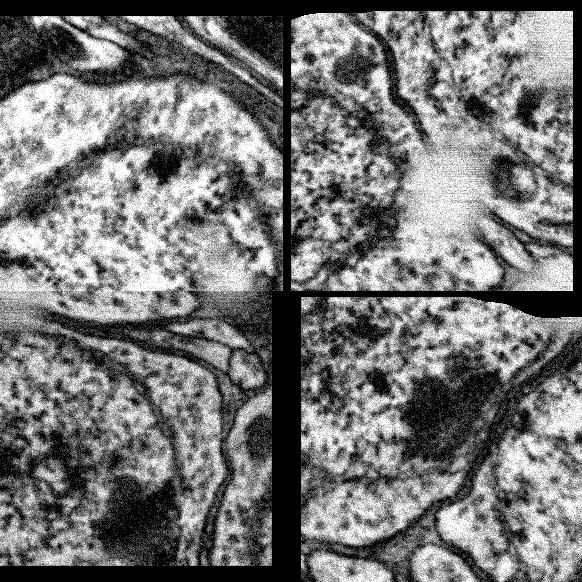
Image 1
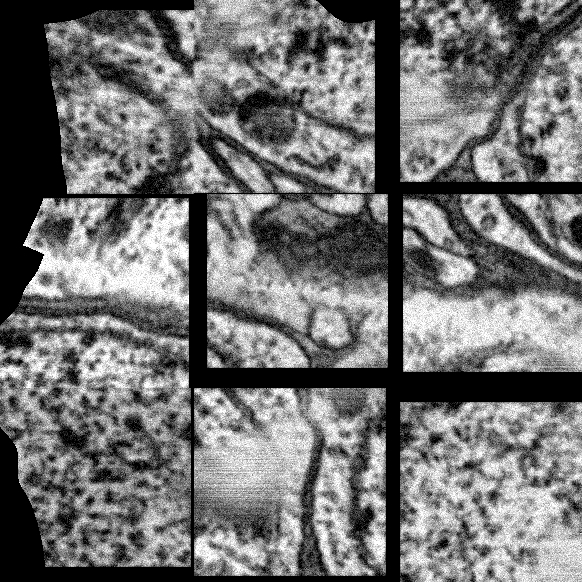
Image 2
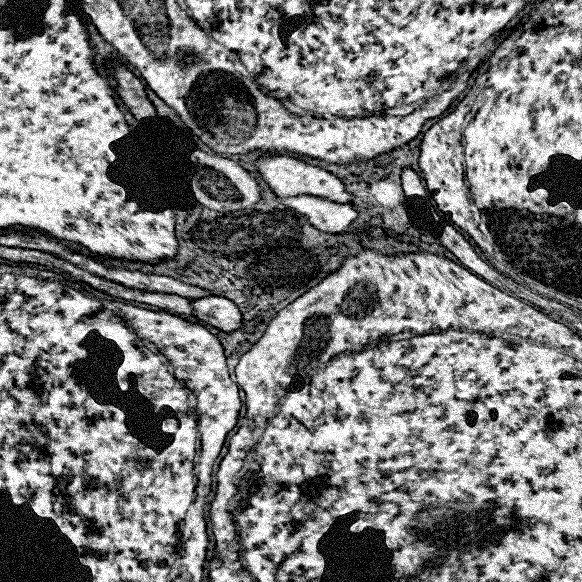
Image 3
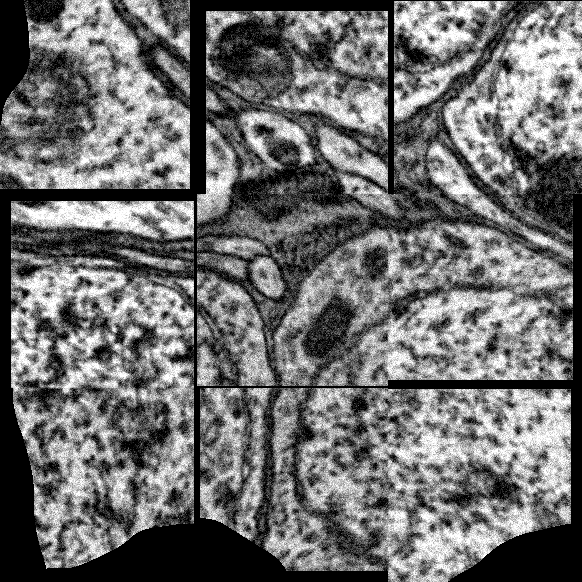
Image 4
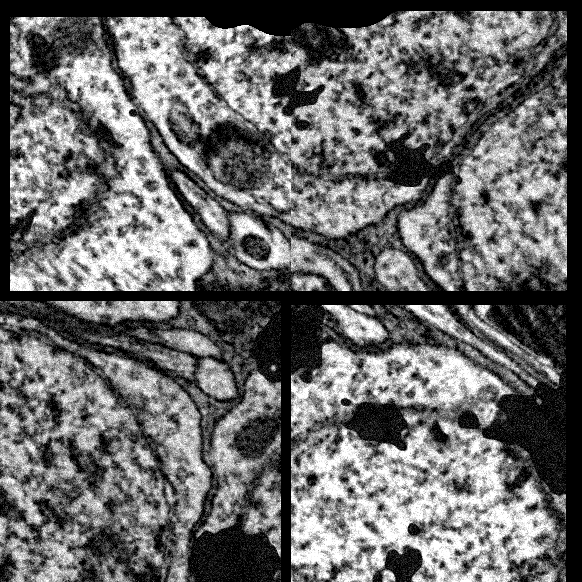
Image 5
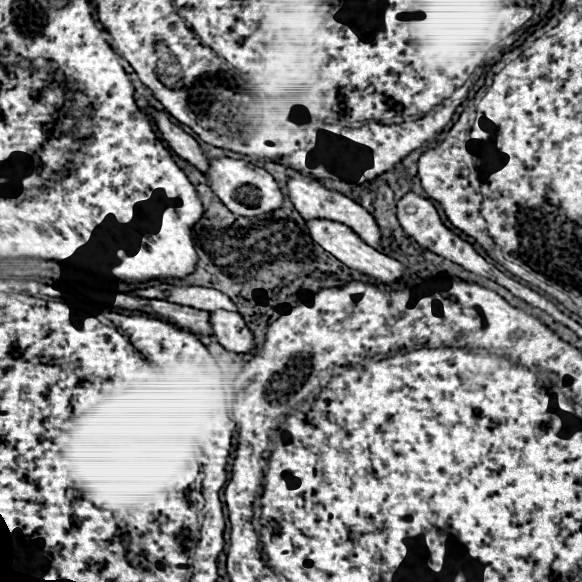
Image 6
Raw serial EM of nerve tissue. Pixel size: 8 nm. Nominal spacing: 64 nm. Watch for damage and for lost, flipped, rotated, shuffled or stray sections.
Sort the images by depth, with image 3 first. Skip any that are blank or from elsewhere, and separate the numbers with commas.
3, 4, 6, 5, 2, 1

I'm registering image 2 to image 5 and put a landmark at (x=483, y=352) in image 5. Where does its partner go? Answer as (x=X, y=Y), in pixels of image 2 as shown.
(x=571, y=273)

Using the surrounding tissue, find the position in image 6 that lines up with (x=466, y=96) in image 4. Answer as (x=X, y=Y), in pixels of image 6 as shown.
(x=443, y=143)

